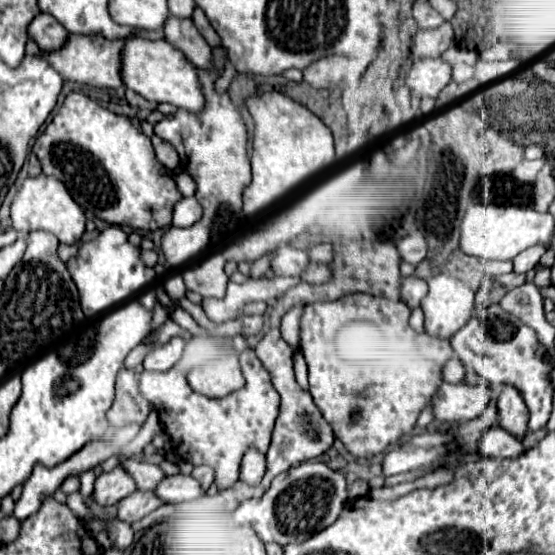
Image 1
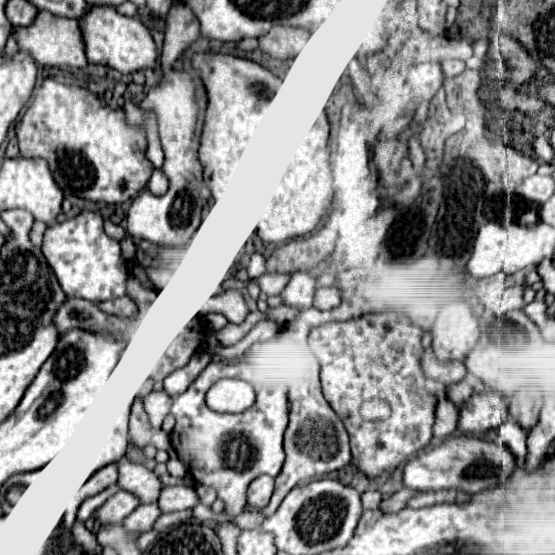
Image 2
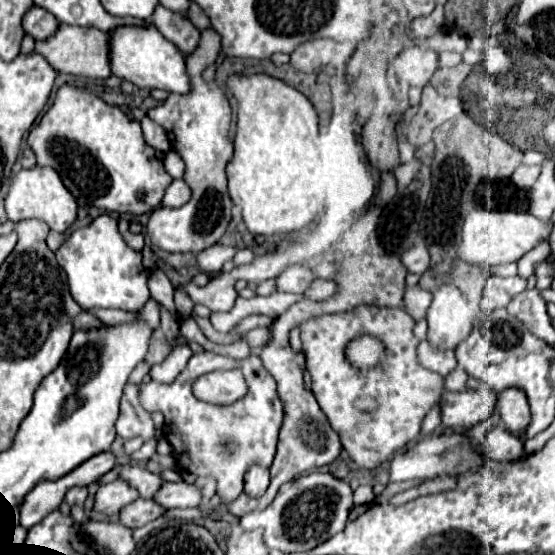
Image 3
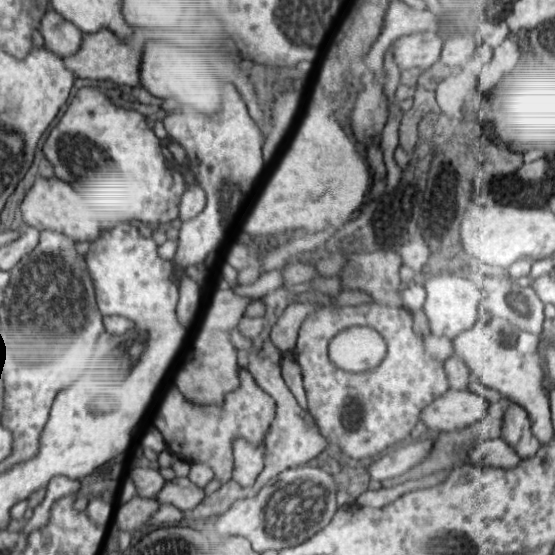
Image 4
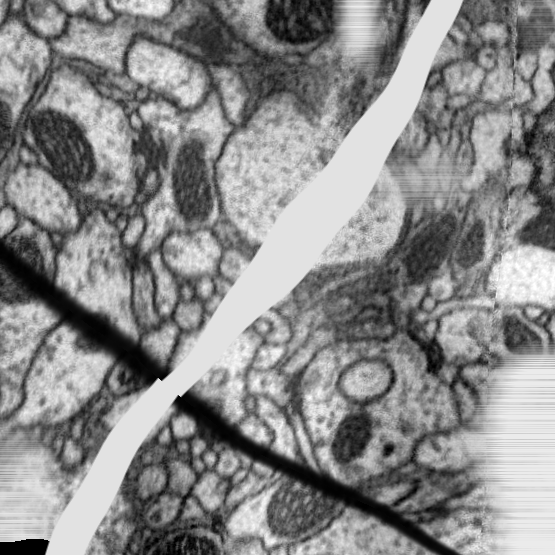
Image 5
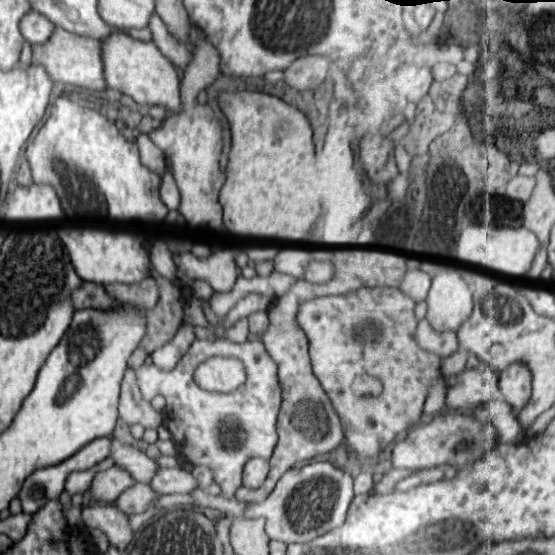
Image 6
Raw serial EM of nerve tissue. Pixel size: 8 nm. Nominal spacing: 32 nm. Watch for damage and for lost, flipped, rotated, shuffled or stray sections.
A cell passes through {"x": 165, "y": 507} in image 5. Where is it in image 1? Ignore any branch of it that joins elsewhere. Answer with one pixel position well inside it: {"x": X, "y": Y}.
{"x": 136, "y": 506}

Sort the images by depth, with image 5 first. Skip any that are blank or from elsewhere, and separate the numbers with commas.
5, 4, 1, 3, 6, 2

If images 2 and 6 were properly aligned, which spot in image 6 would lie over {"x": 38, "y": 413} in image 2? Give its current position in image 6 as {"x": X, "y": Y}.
{"x": 53, "y": 401}

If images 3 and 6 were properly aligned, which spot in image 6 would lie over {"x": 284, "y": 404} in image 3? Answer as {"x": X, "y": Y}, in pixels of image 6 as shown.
{"x": 286, "y": 390}

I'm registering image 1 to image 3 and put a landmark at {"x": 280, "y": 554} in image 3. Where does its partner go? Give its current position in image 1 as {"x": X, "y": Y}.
{"x": 275, "y": 545}

